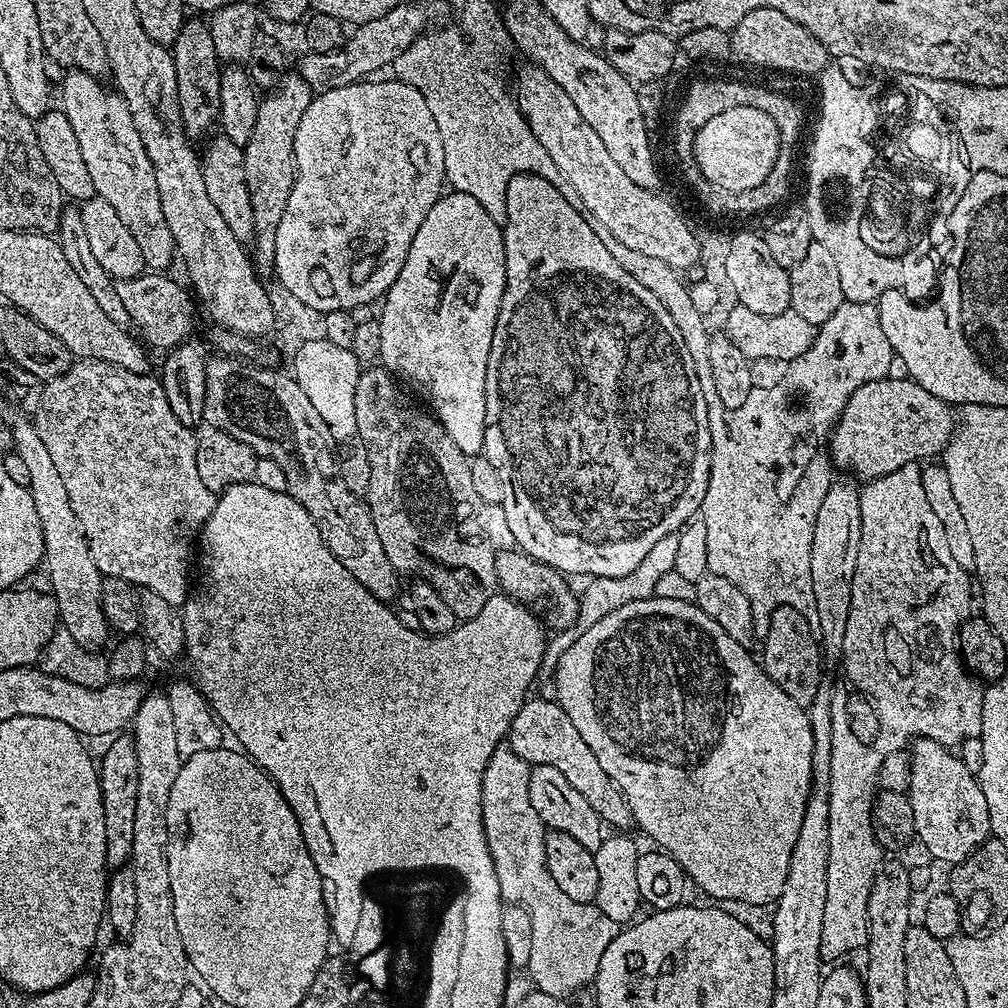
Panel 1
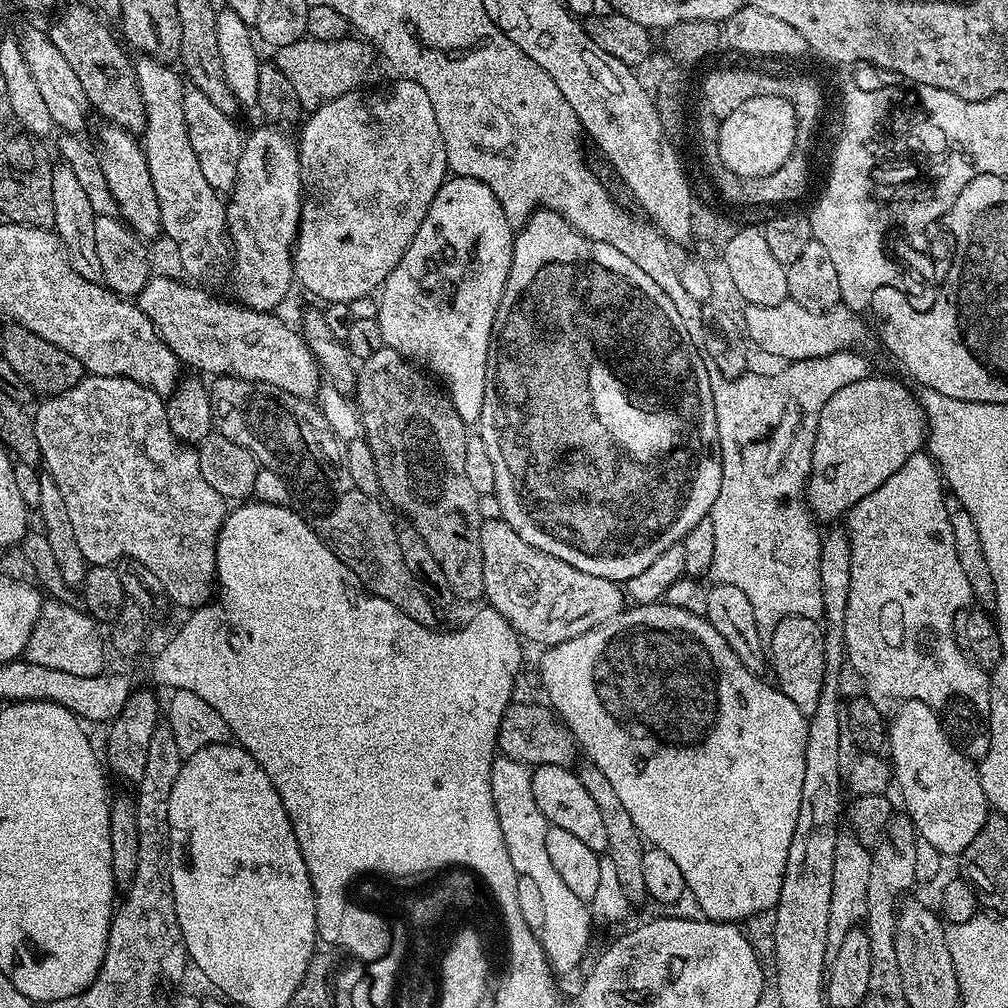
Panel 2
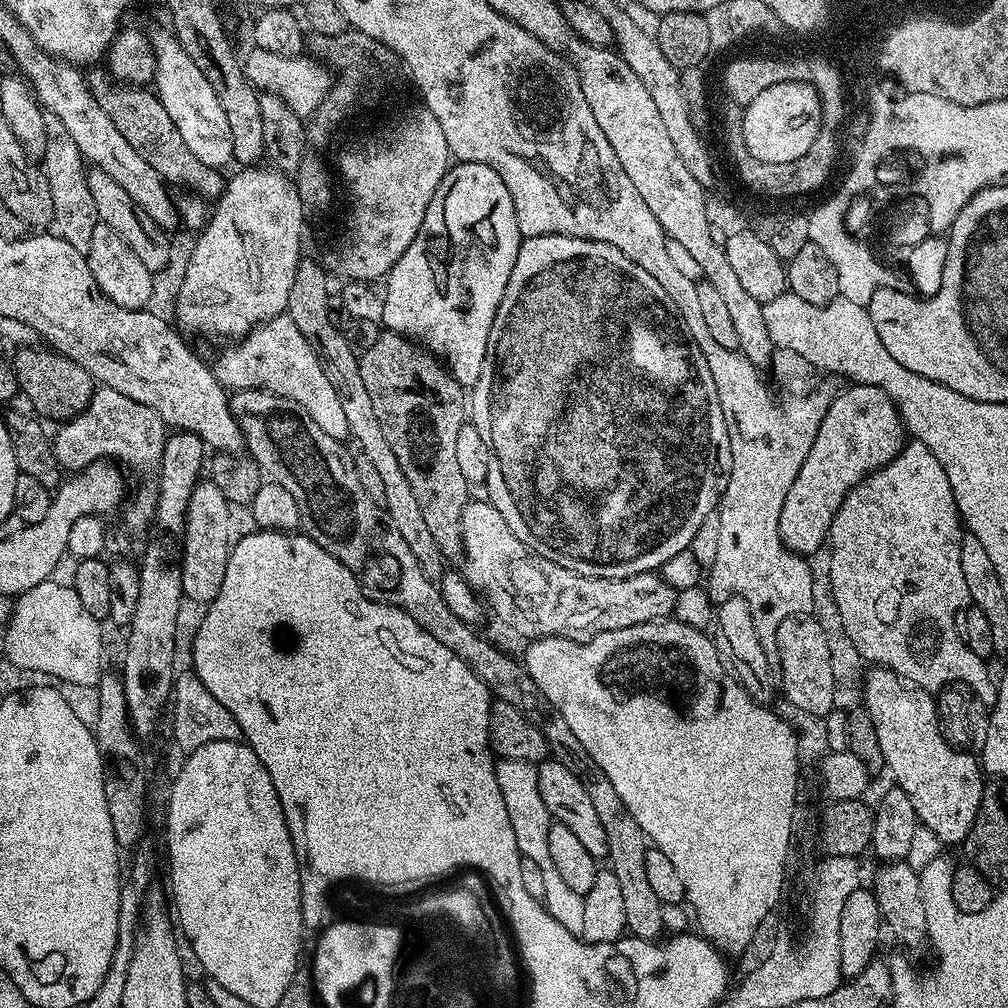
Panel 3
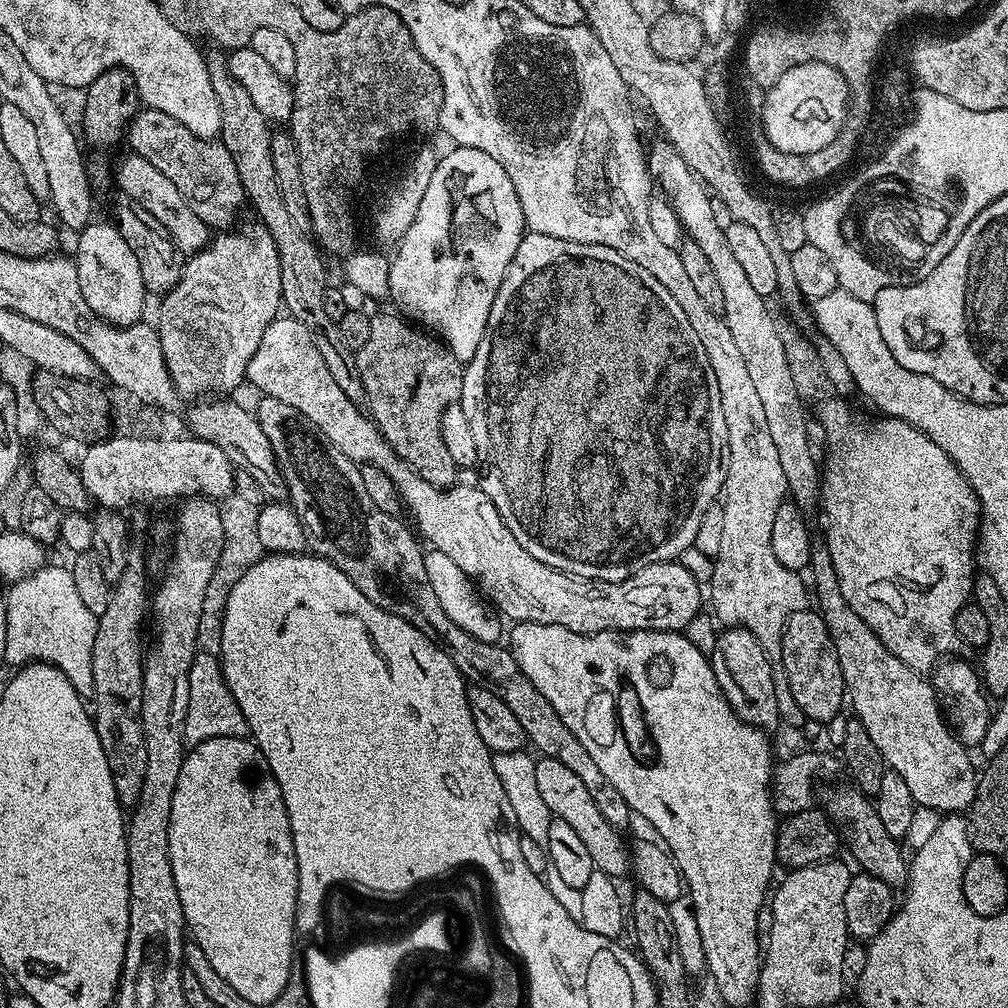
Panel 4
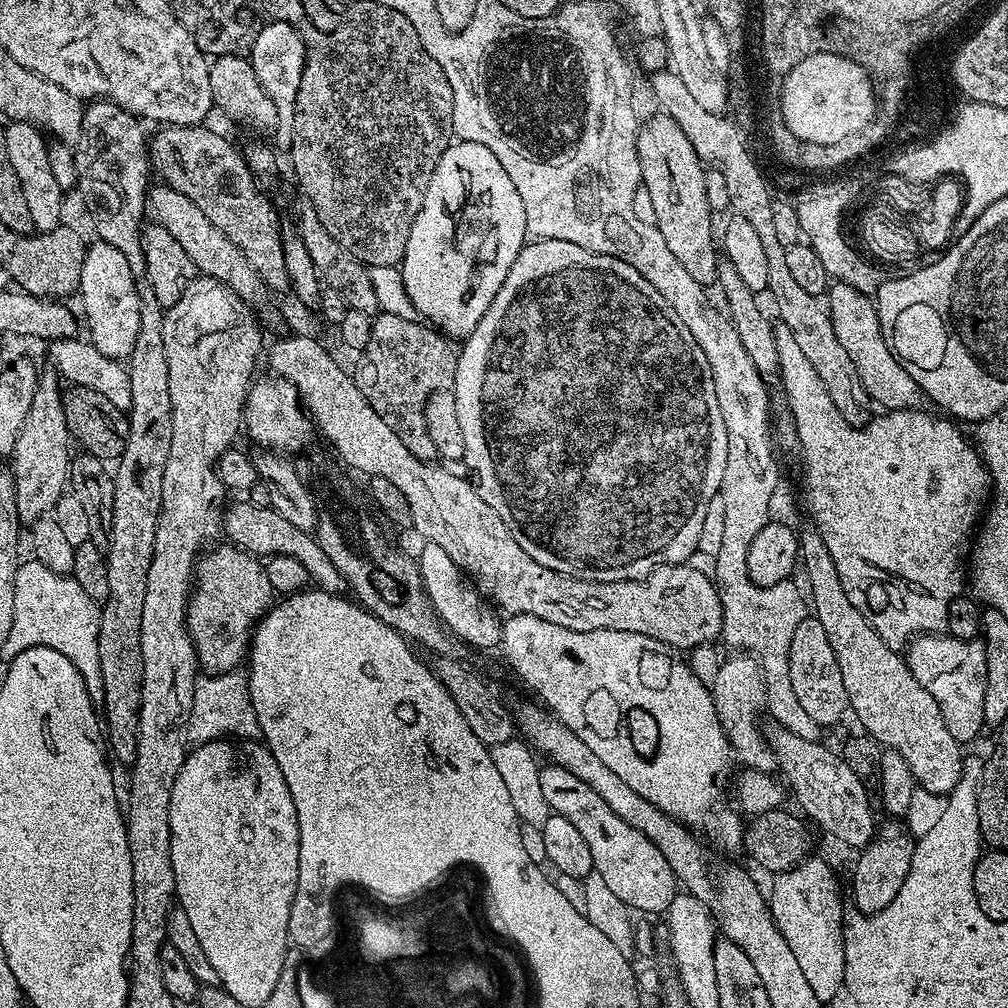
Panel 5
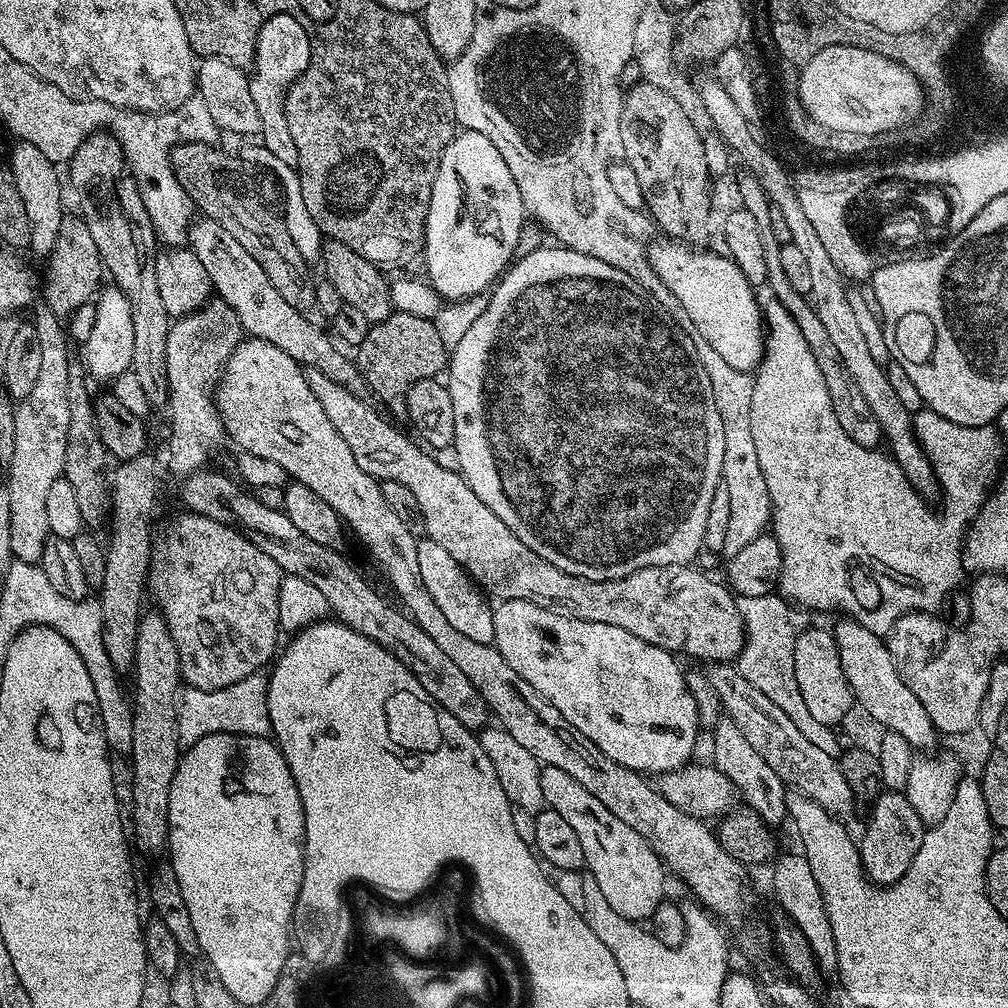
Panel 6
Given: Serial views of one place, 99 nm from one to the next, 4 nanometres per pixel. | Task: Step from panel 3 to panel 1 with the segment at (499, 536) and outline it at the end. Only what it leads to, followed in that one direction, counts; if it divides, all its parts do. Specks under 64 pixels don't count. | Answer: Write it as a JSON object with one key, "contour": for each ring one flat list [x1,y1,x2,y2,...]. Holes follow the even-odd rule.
{"contour":[[519,550,511,551,496,552,496,583,499,591,539,613,549,629,559,630,574,624,580,609,580,601,577,593,575,591,572,593,568,589,569,581,556,569,541,564,539,560,534,560]]}

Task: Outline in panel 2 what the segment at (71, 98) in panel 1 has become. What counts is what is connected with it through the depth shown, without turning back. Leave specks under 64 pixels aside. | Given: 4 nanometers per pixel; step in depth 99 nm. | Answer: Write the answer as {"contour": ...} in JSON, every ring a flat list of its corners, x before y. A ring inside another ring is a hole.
{"contour":[[105,123,100,132,98,152,102,157,102,167,106,174,106,186,110,186,110,194,114,194,114,202,119,217,144,242,151,242,161,235,160,215,158,214,158,198,154,194,154,186,150,182,150,170,146,166,144,149,135,135,122,130,116,124]]}

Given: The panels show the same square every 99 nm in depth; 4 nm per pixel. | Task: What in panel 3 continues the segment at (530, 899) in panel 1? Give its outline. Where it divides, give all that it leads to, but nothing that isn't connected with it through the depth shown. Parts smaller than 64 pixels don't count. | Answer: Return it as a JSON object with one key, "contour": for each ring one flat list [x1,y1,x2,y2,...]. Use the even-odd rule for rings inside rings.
{"contour":[[518,758,497,759,496,777,498,790,502,790,502,802,506,802,506,814,510,814,511,829,514,830,518,850,522,856,531,858,534,866,538,866,538,870,542,870,544,907,566,930,578,934,582,930,584,898,574,894,574,890,566,886,566,881,558,875,558,870,554,870,554,862,550,859,550,826,554,821,550,810,546,810,546,802,542,802,541,792,538,791,536,765,518,762]]}

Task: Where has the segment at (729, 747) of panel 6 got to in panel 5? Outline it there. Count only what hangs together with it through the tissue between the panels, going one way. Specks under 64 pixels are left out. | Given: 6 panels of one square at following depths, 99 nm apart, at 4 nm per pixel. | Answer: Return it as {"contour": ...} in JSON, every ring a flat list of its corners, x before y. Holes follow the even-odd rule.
{"contour":[[732,654,732,657,725,659,718,670,718,678,710,685,714,710,718,710,720,725,724,736,732,746,732,755,737,761,744,763,743,767,758,772,772,772,774,768,774,757,772,749,768,747,765,733,760,732,760,724,756,721,756,712,763,713,766,708,766,690,764,689,764,671,755,659,748,654]]}

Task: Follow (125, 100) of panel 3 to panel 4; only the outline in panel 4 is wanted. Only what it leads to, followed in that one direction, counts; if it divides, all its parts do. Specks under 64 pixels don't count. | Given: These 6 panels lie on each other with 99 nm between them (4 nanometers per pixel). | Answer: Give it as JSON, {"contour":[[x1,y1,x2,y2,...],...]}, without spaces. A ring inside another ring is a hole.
{"contour":[[144,106,128,122,126,144,132,147,129,149,135,155,146,158,146,162,150,162,150,166,157,168,162,175,170,178,170,182,174,182,178,194,182,194,182,198,186,198,186,206,190,206,190,210,194,210,194,214,198,214,198,218,202,218,202,222,206,222,209,229,224,230,237,223,237,221,235,222,236,211,242,206,245,207,246,204,244,187,242,178,238,178,238,166,234,166,234,158,230,158,230,150,226,150,226,146,219,139,198,138,194,134,190,134,190,130,186,130,186,126,182,126,182,122,170,118,170,114,162,114,162,110]]}

